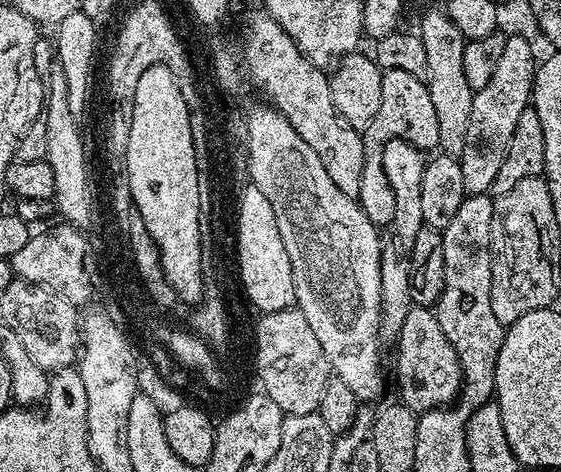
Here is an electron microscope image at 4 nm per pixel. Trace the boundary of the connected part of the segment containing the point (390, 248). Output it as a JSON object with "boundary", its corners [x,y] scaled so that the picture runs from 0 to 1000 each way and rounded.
{"boundary":[[[695,294],[684,309],[683,354],[692,390],[699,396],[706,430],[706,453],[692,479],[681,521],[681,564],[677,568],[677,606],[681,614],[681,682],[683,697],[715,695],[727,657],[734,650],[731,623],[731,564],[736,538],[736,515],[754,477],[750,451],[749,388],[754,383],[758,337],[754,320],[727,305],[720,294]]]}

